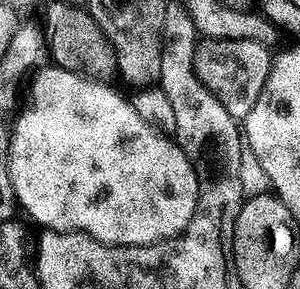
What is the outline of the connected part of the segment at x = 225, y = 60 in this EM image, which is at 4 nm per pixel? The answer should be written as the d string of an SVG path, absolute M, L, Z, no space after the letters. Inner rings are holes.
M207 39L197 42L194 67L198 77L218 101L238 121L243 121L254 109L254 101L262 93L266 85L266 77L270 77L272 68L273 52L263 47L255 40L222 40Z

